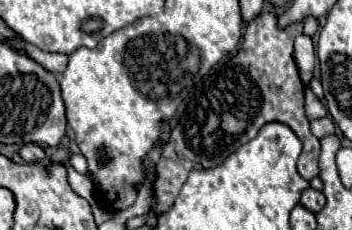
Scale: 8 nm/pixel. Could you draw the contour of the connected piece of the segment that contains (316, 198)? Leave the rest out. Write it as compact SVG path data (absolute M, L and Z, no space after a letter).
M306 188L304 192L302 192L302 198L300 198L300 204L304 206L304 208L308 208L310 212L320 212L322 208L324 208L324 204L326 204L326 198L324 198L324 194L320 192L320 190L314 190L314 188Z

